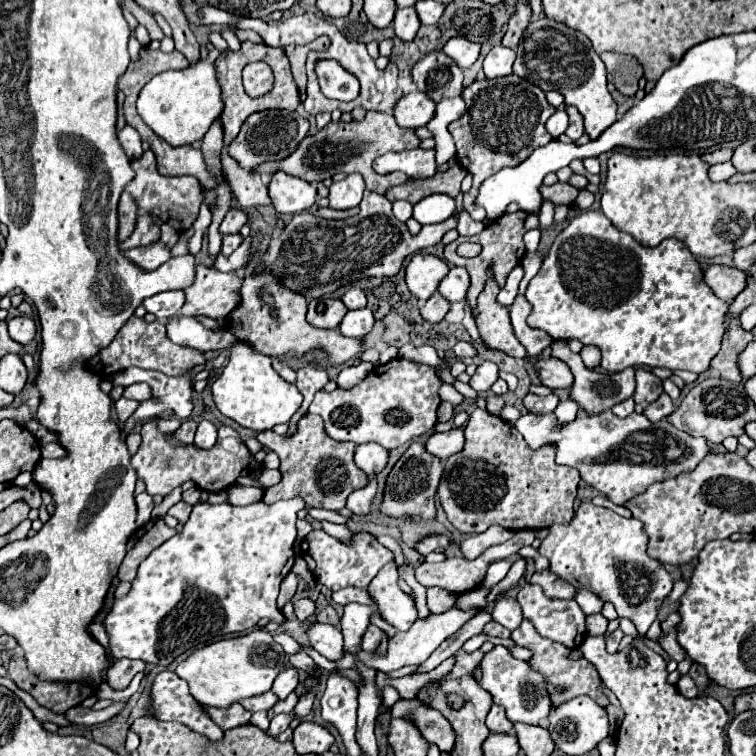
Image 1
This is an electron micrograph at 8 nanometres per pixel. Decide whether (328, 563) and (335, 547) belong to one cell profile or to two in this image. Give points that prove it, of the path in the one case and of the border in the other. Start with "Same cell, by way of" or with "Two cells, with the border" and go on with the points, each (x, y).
Same cell, by way of (331, 564)

